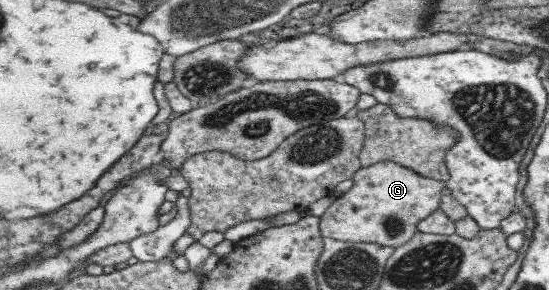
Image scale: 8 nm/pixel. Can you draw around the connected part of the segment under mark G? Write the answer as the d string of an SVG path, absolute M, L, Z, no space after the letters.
M382 161L354 172L354 189L336 199L321 216L324 238L400 247L417 233L417 224L438 209L446 183L424 178L399 163Z

